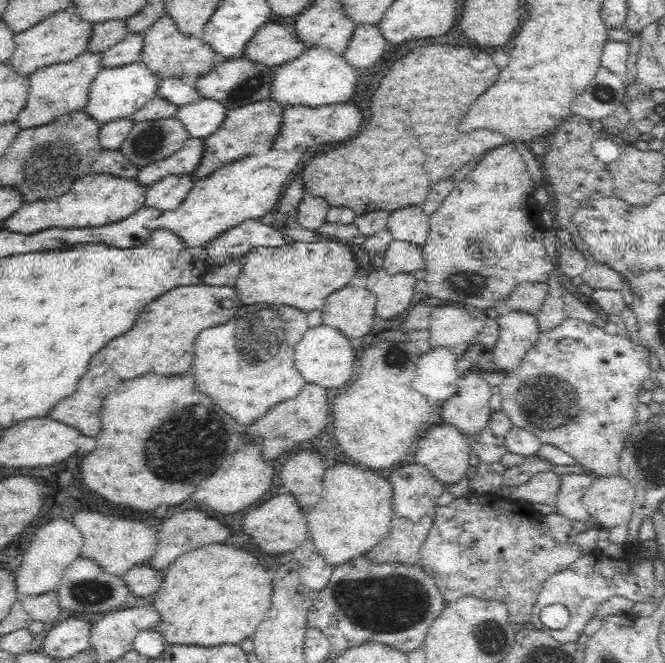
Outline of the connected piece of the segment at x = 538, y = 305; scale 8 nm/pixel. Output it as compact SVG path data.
M547 282L522 284L503 303L512 311L524 311L536 315L544 306L550 286Z

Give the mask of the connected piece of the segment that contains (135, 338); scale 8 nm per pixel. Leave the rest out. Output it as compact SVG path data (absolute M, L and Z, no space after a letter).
M200 282L177 287L151 302L140 314L132 332L112 340L104 350L91 358L86 374L77 382L72 396L61 400L48 414L52 419L76 426L84 436L96 436L102 420L98 418L106 394L118 388L118 382L126 382L148 372L156 374L182 374L194 362L196 336L220 322L234 318L243 307L236 288L232 286L207 286Z

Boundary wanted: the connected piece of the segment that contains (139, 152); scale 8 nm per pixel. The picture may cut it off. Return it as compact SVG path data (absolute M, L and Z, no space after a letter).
M178 117L135 122L120 151L138 168L168 158L184 146L190 132Z

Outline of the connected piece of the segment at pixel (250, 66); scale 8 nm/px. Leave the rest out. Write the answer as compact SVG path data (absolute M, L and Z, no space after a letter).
M248 57L219 59L208 74L193 81L196 91L202 97L214 98L224 103L230 111L236 107L250 105L262 101L272 94L276 67L254 62Z

